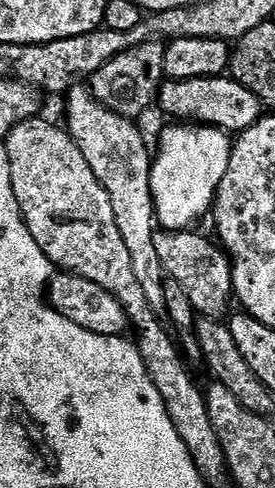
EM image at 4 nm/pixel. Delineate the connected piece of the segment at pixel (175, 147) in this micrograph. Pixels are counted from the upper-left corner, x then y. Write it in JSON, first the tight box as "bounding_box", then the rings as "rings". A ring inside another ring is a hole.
{"bounding_box":[151,124,234,230],"rings":[[[173,124],[161,134],[161,147],[152,159],[151,192],[157,221],[162,230],[187,230],[196,227],[201,217],[213,209],[217,189],[227,176],[234,143],[226,131],[216,126]]]}

